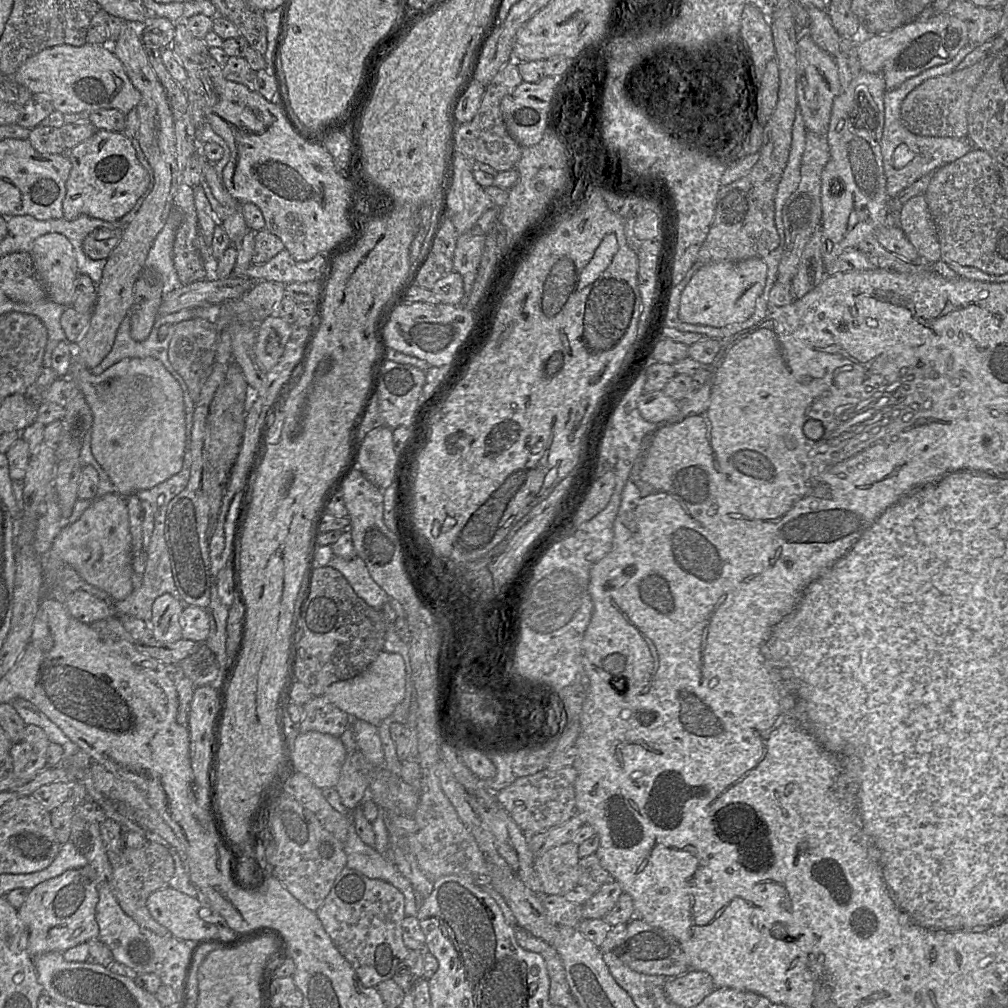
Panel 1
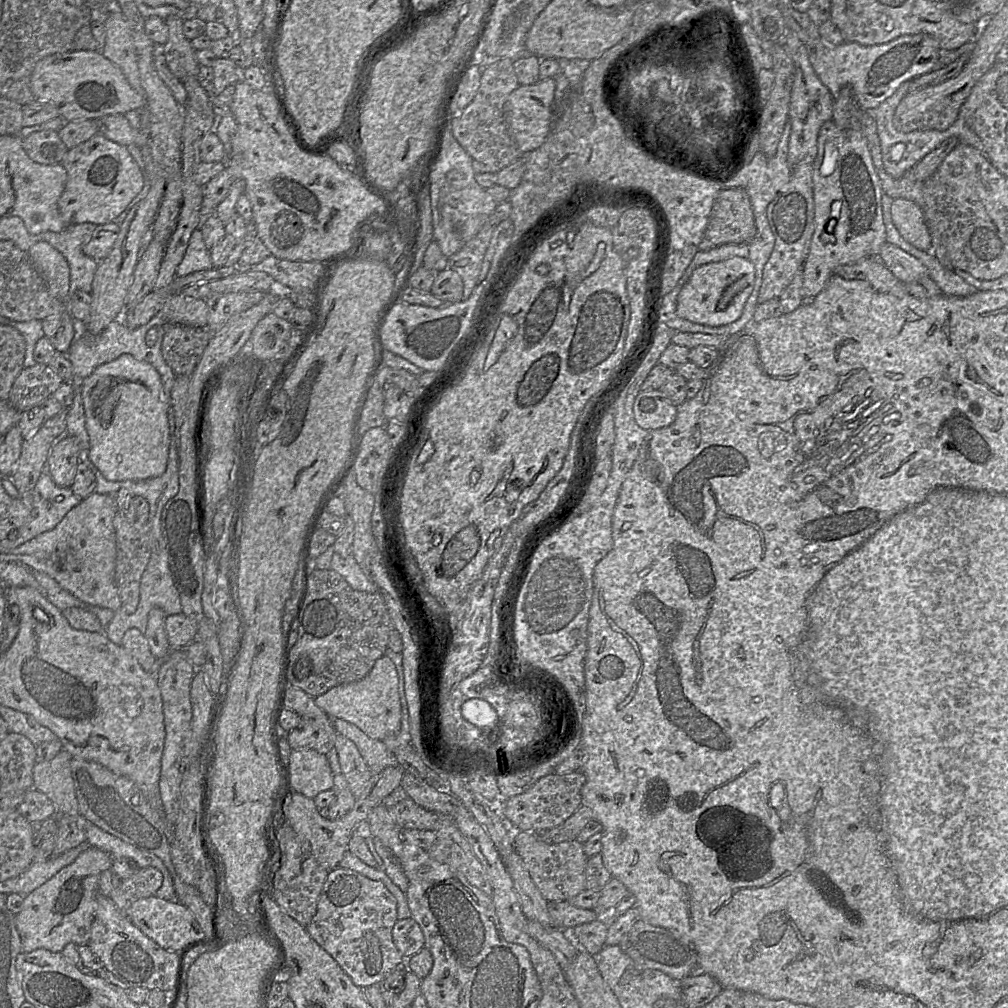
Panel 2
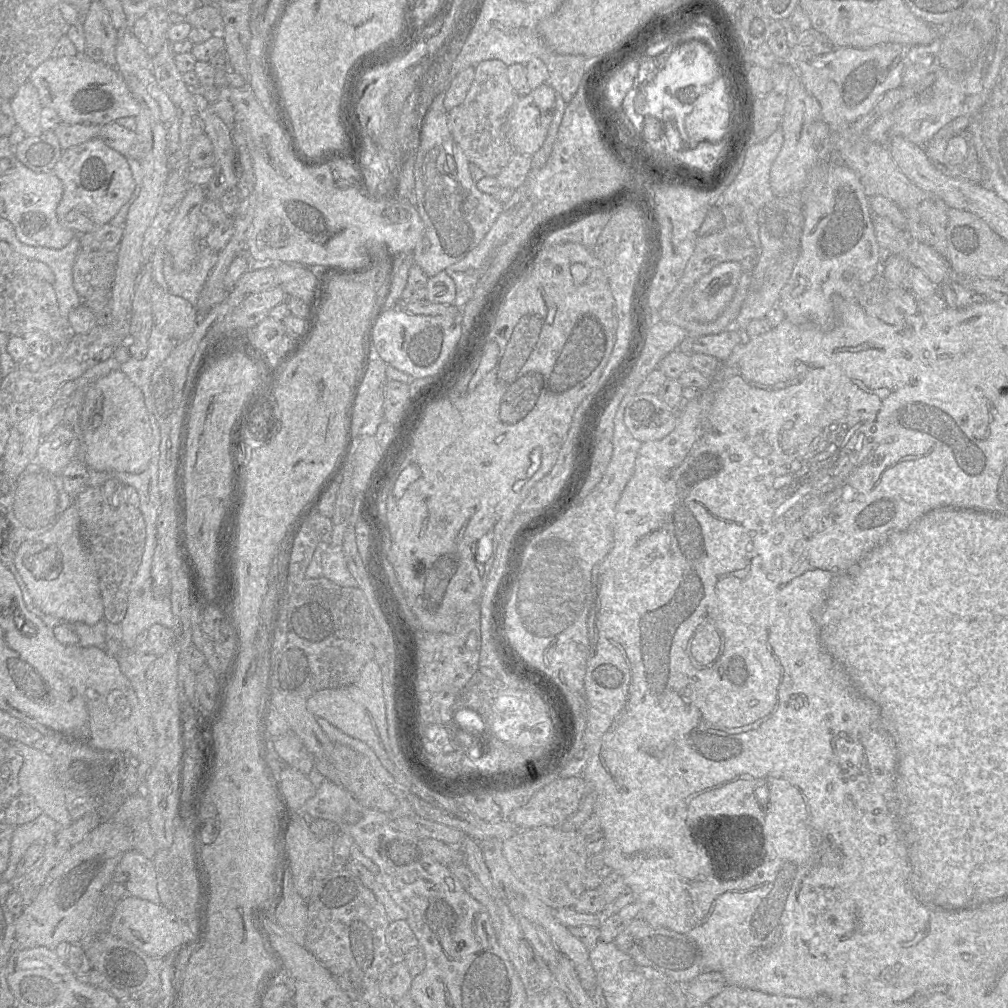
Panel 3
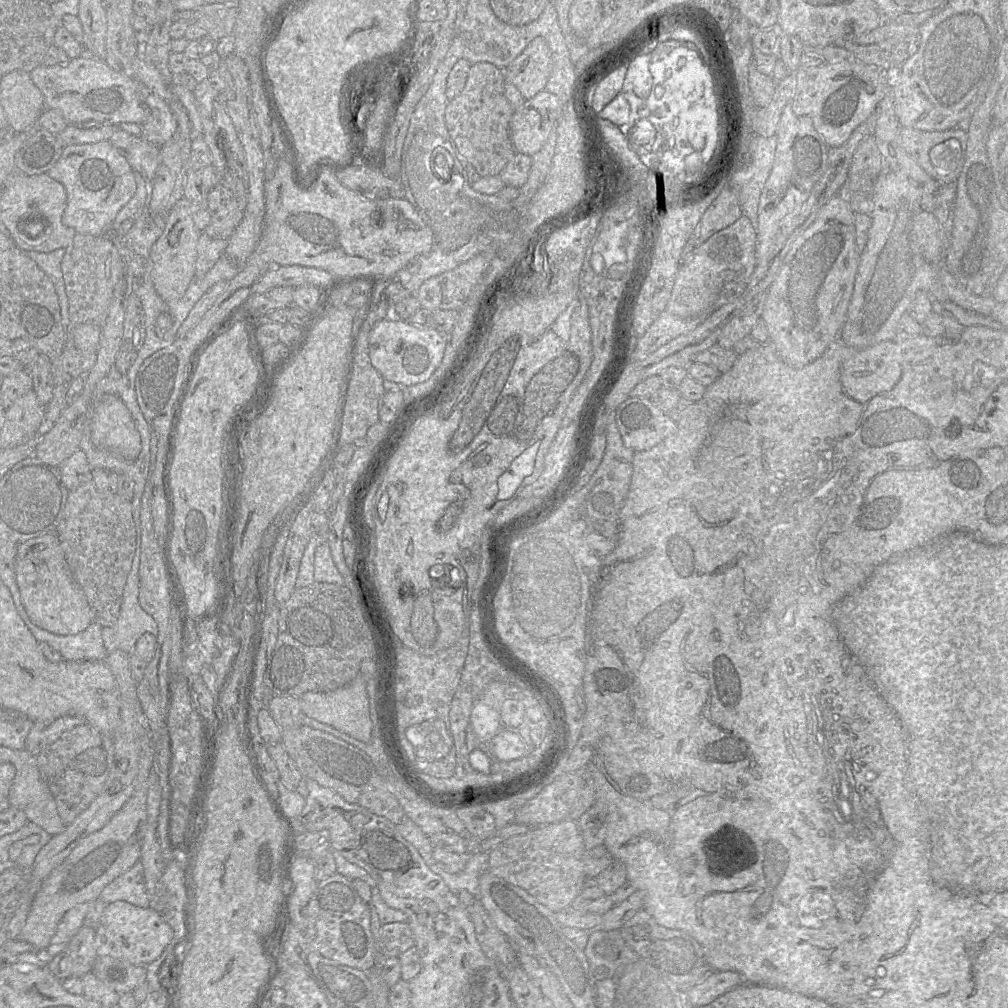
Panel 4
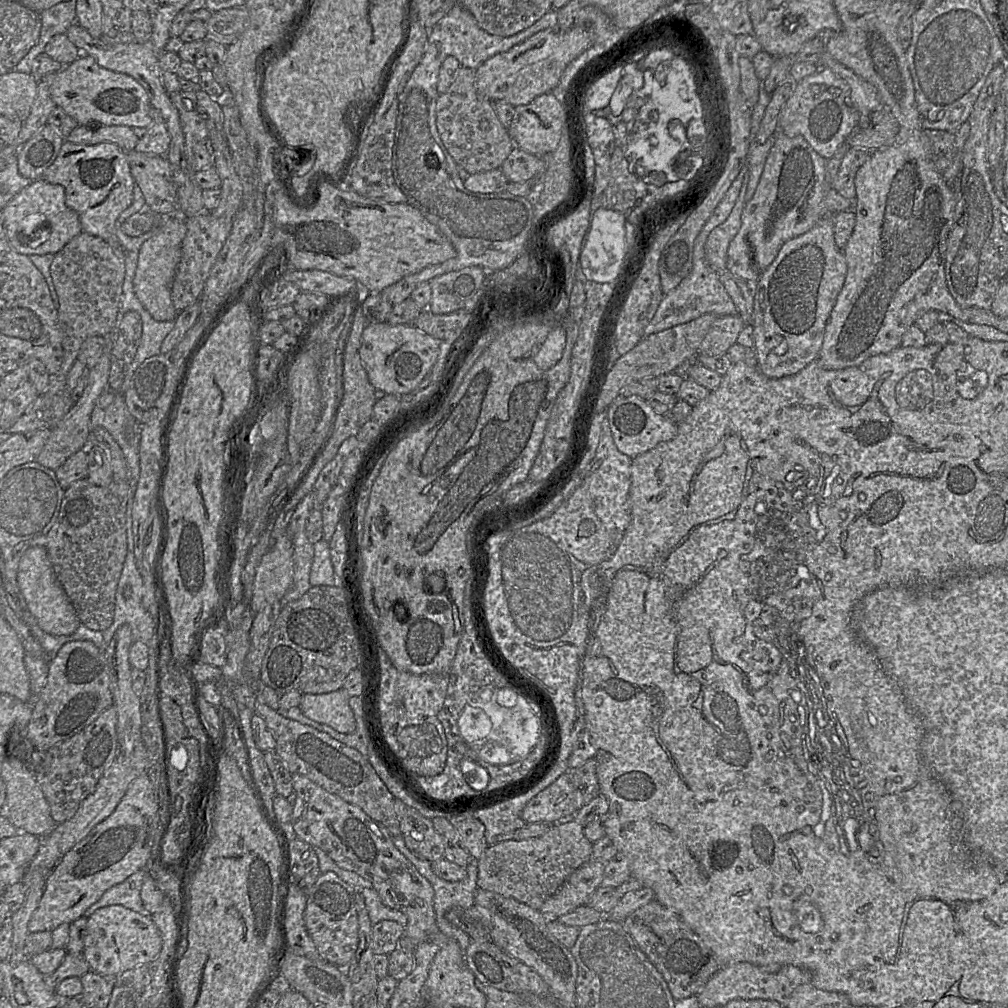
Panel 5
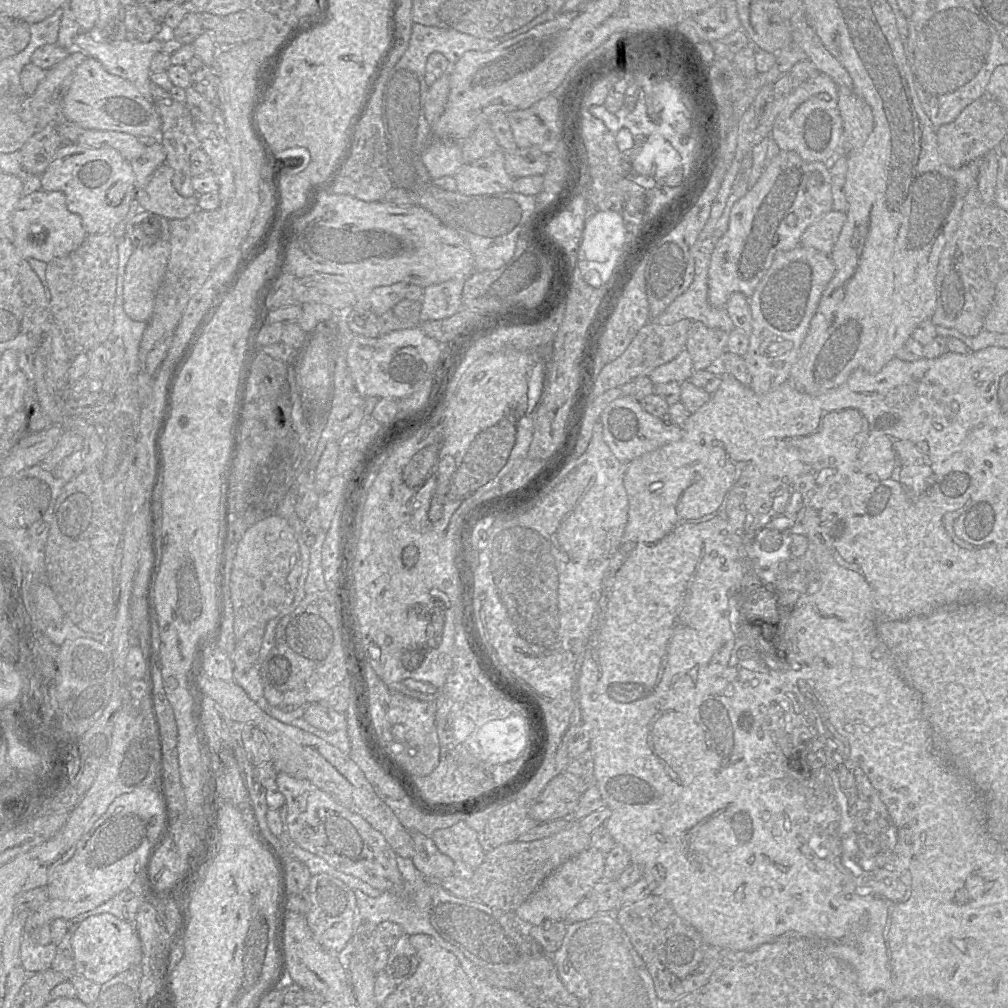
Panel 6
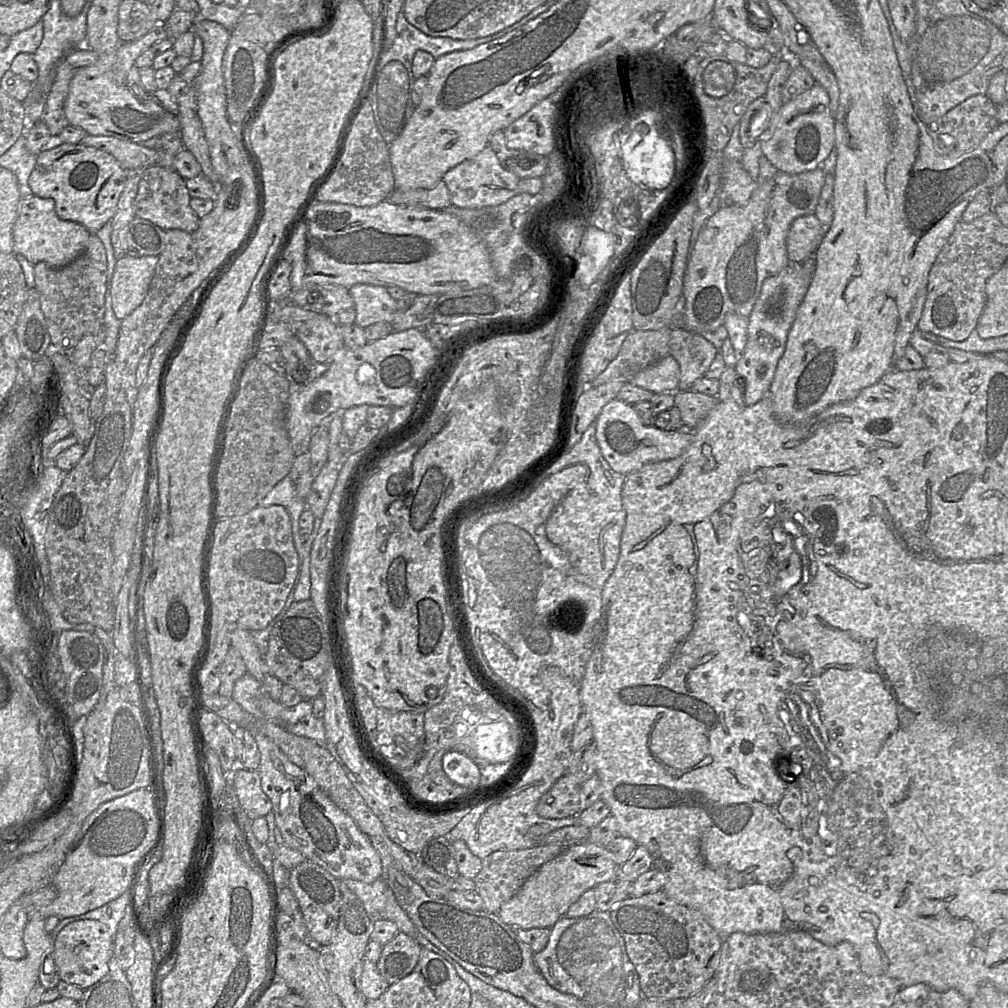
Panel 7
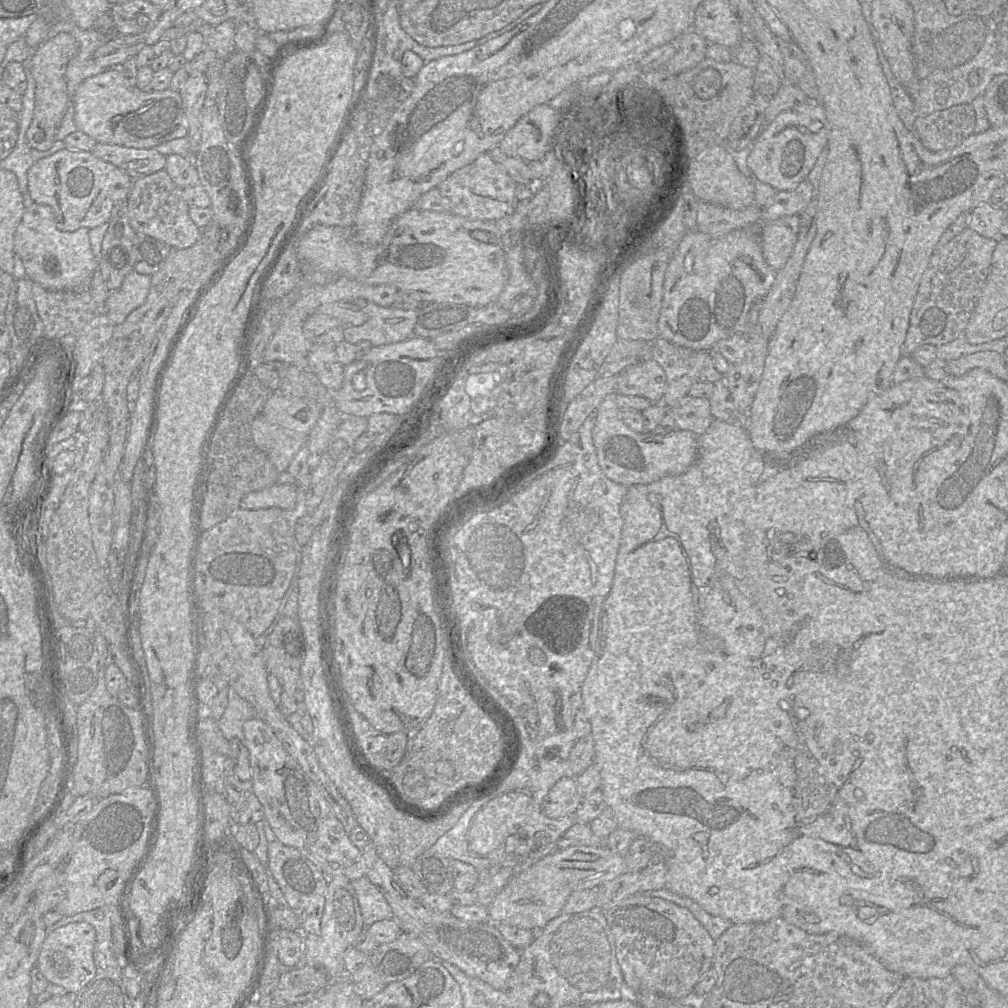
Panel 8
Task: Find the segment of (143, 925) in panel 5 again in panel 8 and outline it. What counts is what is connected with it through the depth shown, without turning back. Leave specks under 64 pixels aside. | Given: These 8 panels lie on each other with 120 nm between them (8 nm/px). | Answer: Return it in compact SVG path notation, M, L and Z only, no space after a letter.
M72 922L57 928L44 940L36 966L49 983L60 985L70 995L75 995L95 976L95 939L95 929L87 922Z

